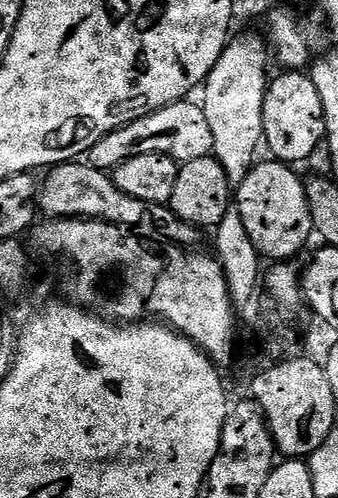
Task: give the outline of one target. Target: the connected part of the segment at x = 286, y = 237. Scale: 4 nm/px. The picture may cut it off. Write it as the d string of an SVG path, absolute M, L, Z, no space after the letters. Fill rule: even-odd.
M271 162L272 164L257 163L255 166L247 169L244 181L241 182L240 188L235 189L234 203L240 211L242 222L245 223L246 233L250 236L261 257L267 258L272 262L288 262L304 248L304 243L308 239L313 239L314 229L312 227L312 215L310 206L306 198L304 189L305 181L299 180L295 176L293 169L283 162Z

